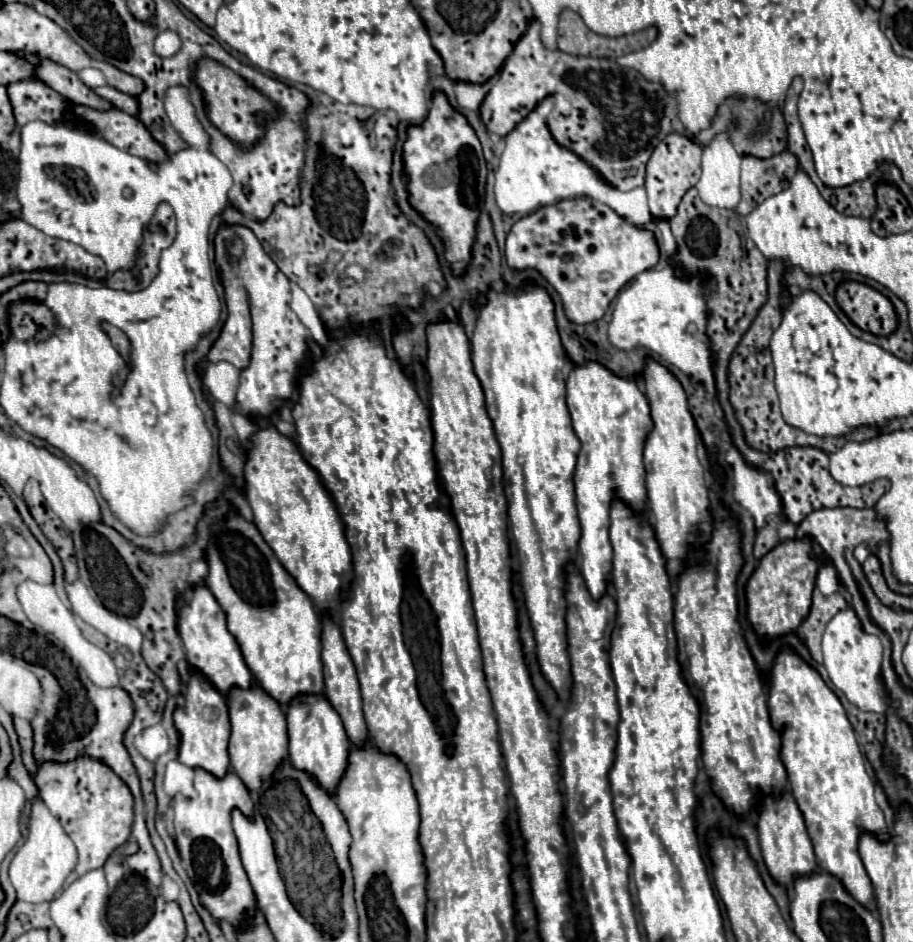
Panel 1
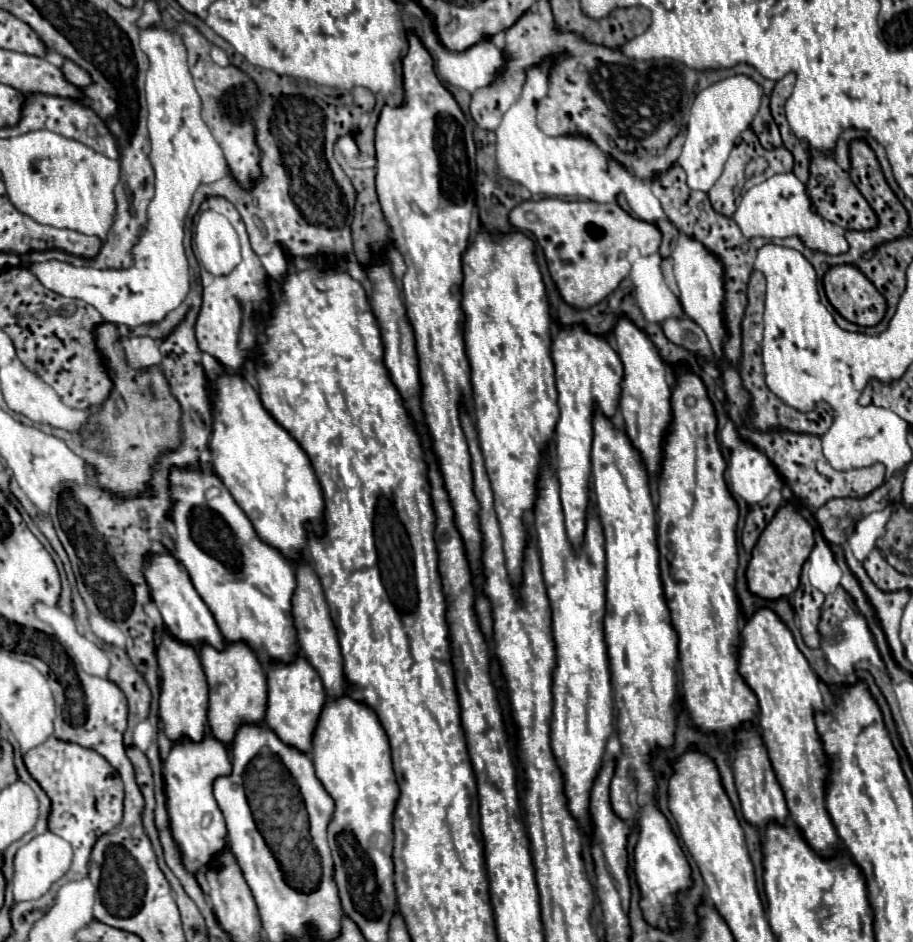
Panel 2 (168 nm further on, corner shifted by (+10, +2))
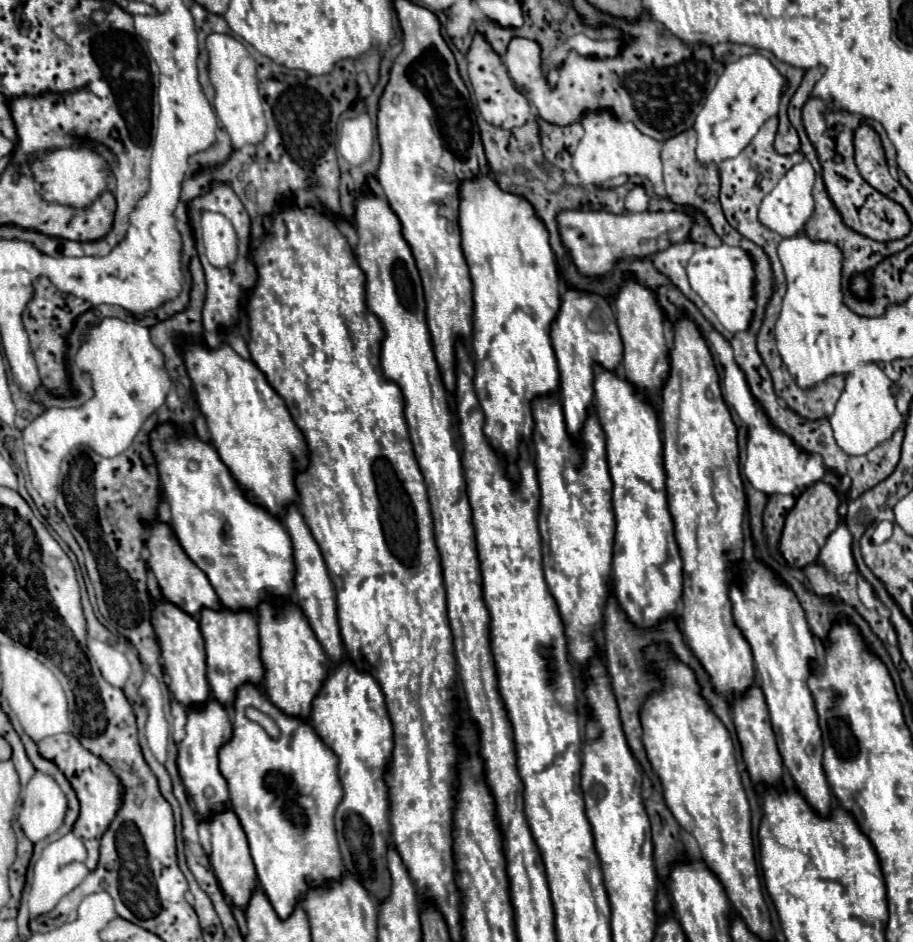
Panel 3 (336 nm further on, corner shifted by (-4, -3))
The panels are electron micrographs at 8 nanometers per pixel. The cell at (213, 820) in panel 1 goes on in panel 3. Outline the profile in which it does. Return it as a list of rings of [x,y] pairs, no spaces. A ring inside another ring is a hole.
[[[208,699],[204,709],[190,709],[186,723],[186,737],[178,745],[178,769],[188,795],[194,801],[196,815],[208,821],[212,813],[224,811],[228,805],[228,787],[218,767],[218,749],[232,737],[230,711],[216,699]]]

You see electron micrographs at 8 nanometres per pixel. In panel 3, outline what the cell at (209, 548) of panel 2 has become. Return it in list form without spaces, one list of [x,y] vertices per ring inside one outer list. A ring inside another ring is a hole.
[[[160,425],[160,429],[152,431],[152,453],[156,453],[156,467],[160,469],[164,499],[170,503],[170,525],[188,557],[210,579],[216,595],[220,597],[220,603],[228,609],[256,611],[258,603],[268,601],[268,597],[290,597],[294,581],[294,559],[288,531],[276,515],[246,497],[230,469],[222,463],[214,445],[202,441],[192,431],[184,429],[184,433],[176,433],[172,425]]]

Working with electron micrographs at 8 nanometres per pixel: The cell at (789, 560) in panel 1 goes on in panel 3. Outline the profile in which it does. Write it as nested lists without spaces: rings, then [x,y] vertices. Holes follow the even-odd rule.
[[[818,481],[816,485],[810,485],[796,501],[796,505],[792,507],[792,511],[788,513],[786,517],[786,525],[784,525],[784,531],[782,531],[782,539],[780,539],[780,551],[784,555],[784,559],[802,569],[804,565],[808,563],[814,563],[820,549],[824,547],[828,535],[838,527],[840,523],[840,515],[838,515],[838,505],[840,505],[840,499],[838,499],[838,493],[832,485],[824,483],[824,481]]]

